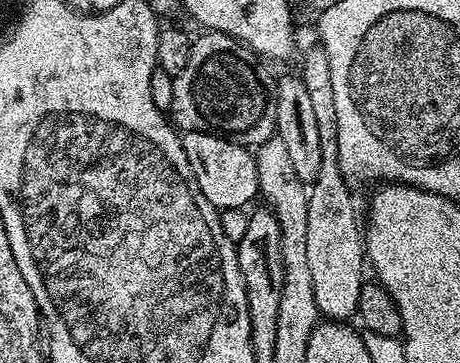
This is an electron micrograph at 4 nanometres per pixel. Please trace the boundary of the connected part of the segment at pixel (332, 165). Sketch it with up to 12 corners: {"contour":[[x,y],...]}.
{"contour":[[320,44],[300,77],[320,132],[308,268],[319,315],[357,315],[364,234],[340,172],[332,68]]}

